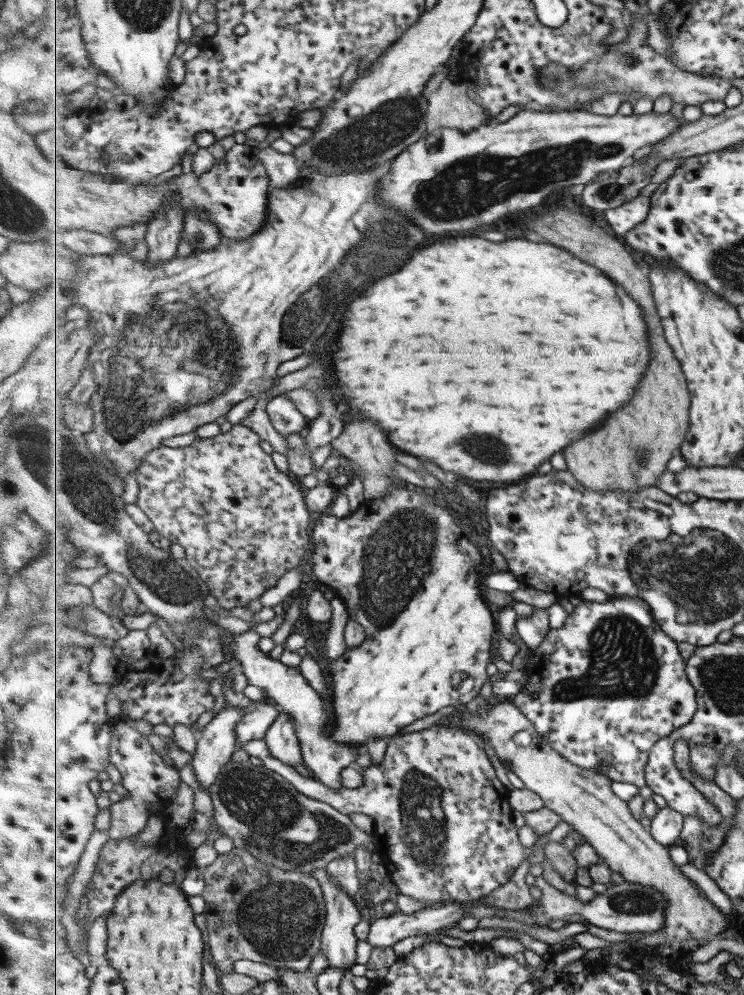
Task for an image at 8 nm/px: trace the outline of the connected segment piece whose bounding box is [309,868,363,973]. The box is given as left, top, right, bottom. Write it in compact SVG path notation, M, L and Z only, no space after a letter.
M315 868L309 874L319 880L324 892L325 906L327 908L327 916L322 934L321 954L327 958L328 966L341 967L341 969L345 969L345 972L349 973L351 966L357 963L358 938L356 926L363 921L361 910L359 910L353 895L349 891L345 891L343 887L339 887L331 879L331 873L327 869Z

